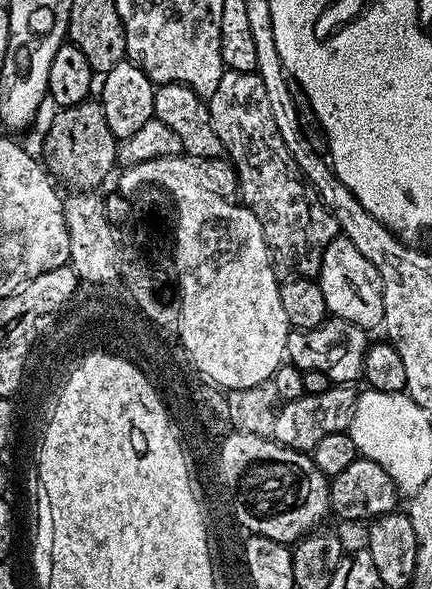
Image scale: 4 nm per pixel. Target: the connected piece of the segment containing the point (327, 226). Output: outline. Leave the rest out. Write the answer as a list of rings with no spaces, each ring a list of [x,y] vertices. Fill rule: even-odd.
[[[223,70],[220,85],[216,85],[216,93],[212,93],[208,106],[216,137],[220,137],[236,172],[237,194],[247,209],[256,213],[275,264],[282,266],[283,263],[294,277],[317,276],[324,249],[328,249],[330,242],[339,238],[338,222],[330,216],[330,211],[322,204],[317,191],[302,178],[292,153],[288,153],[288,145],[284,145],[284,137],[280,137],[280,129],[276,129],[264,81],[253,71]]]

